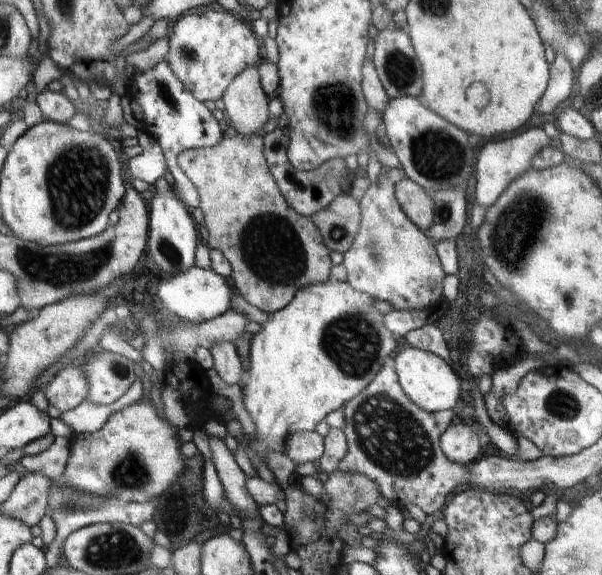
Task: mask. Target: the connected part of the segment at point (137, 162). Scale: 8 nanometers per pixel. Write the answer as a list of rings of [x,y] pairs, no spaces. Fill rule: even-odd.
[[[139,133],[139,144],[143,150],[140,155],[129,159],[129,173],[135,179],[141,179],[153,187],[157,179],[163,177],[166,161],[159,143],[145,133]]]

